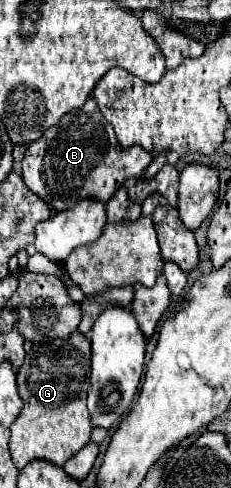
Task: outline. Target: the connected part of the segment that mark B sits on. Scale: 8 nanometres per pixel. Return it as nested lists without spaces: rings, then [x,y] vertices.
[[[93,96],[87,98],[83,108],[71,110],[57,126],[45,130],[45,134],[31,142],[23,158],[23,180],[35,194],[41,194],[53,210],[73,208],[81,198],[97,198],[107,202],[117,186],[125,184],[131,178],[145,174],[151,164],[153,154],[141,146],[123,148],[111,124],[99,112],[99,106]]]

